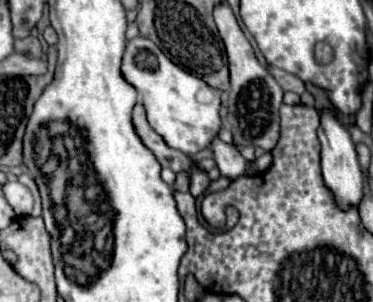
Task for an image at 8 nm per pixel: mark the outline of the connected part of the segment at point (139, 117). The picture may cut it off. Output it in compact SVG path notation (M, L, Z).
M137 104L135 108L133 108L133 124L135 124L135 130L137 130L137 134L141 136L141 140L143 140L143 144L157 156L157 158L181 158L183 154L181 152L175 152L175 150L171 150L167 144L165 144L165 140L149 126L149 122L147 122L147 118L145 118L145 110L143 110L143 106L141 104Z

